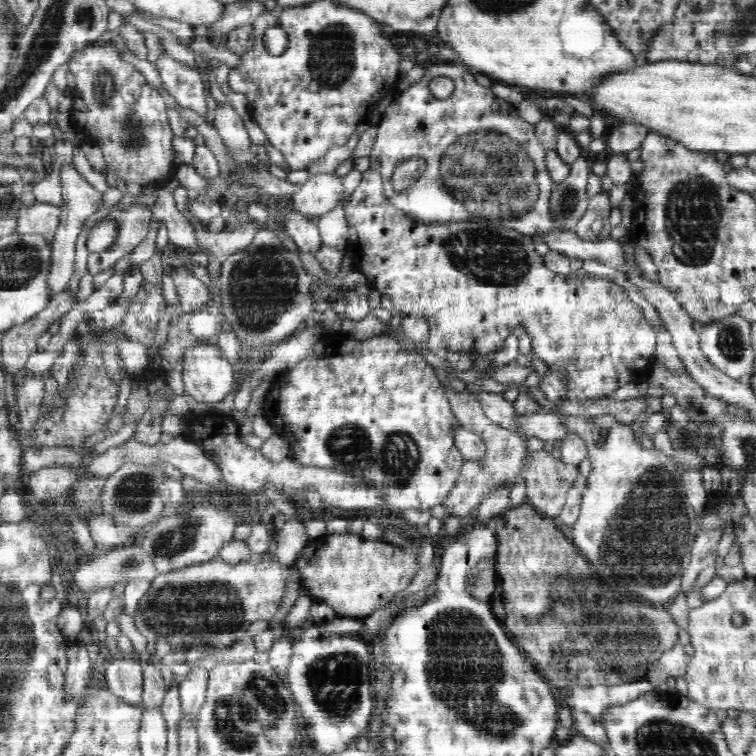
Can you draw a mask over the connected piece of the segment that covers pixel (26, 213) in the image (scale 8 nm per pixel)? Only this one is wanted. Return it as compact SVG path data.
M34 202L31 206L19 210L15 232L20 234L41 233L53 242L54 234L60 224L61 210L59 206L46 202Z

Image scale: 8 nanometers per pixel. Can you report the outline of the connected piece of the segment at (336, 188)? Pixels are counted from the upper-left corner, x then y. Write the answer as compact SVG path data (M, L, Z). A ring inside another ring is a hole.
M335 172L310 175L302 186L298 186L292 201L301 216L307 215L316 221L321 214L330 212L338 204L343 190L342 177Z

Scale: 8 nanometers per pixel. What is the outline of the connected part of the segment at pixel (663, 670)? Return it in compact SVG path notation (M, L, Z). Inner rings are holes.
M677 641L672 650L666 650L656 662L649 666L646 679L652 686L663 690L664 684L670 676L685 676L688 661L689 655L684 651L684 645Z

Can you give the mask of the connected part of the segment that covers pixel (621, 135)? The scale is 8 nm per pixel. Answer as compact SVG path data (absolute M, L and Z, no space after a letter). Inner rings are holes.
M617 123L607 139L606 150L610 156L628 153L640 148L649 130L643 124Z

